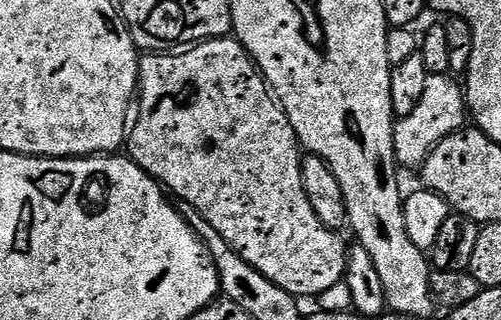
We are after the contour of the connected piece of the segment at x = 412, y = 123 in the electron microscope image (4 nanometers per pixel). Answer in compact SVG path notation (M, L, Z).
M430 74L427 88L423 92L423 100L419 100L415 112L411 112L411 116L400 119L393 127L395 156L398 163L402 167L420 168L424 166L429 158L429 153L443 139L466 125L465 118L467 122L467 103L462 83L449 74Z

